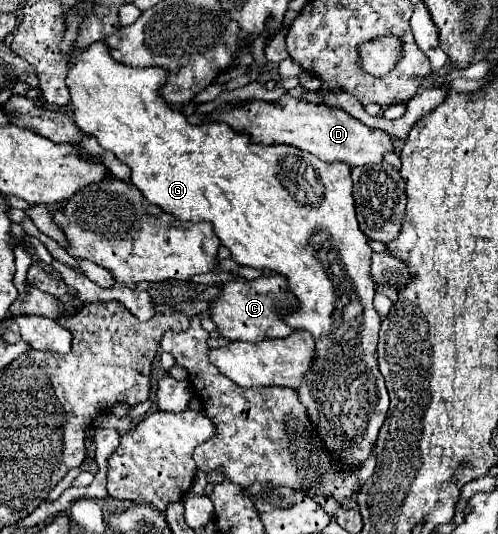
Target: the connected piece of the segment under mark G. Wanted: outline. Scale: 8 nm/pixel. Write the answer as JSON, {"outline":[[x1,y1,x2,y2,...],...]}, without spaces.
{"outline":[[93,43,87,51,79,51,79,53,71,53,73,65,71,71,67,75,67,85,71,91,71,103,73,103,73,113,75,113,75,123,79,125,81,131,95,135,99,145,107,151,113,151,115,157,119,161,123,161,129,169,131,169,131,183,145,195,145,199,149,199,149,203,163,207,163,211,171,213,175,219,181,221,207,221,213,225,215,235,219,237,221,245,227,247,231,251,231,259,243,267,253,267,253,269,263,269,263,271,275,271,279,275,283,275,287,279,287,289,295,295,295,299,299,301,299,309,289,309,283,315,285,323,291,329,303,329,309,331,315,337,315,361,311,367,311,373,305,373,303,377,303,385,299,385,297,395,299,401,305,405,307,409,307,417,311,417,311,423,315,425,315,433,321,437,323,441,323,449,331,451,331,457,337,459,339,469,343,471,353,471,357,467,361,467,361,463,371,455,373,445,377,441,377,433,385,421,387,409,389,409,389,395,385,389,385,381,383,375,379,373,377,367,377,339,379,339,379,327,381,327,381,319,373,307,373,279,371,279,371,247,367,245,367,237,361,233,359,223,355,219,355,201,351,195,351,167,345,163,323,163,321,159,303,153,295,147,289,145,253,145,251,139,247,135,235,133,227,123,205,123,205,125,189,125,185,115,179,111,173,111,159,95,159,87,165,83,167,79,167,71,159,69,159,67,145,67,145,69,133,69,129,65,121,65,117,63,109,53,107,47,103,43]]}

